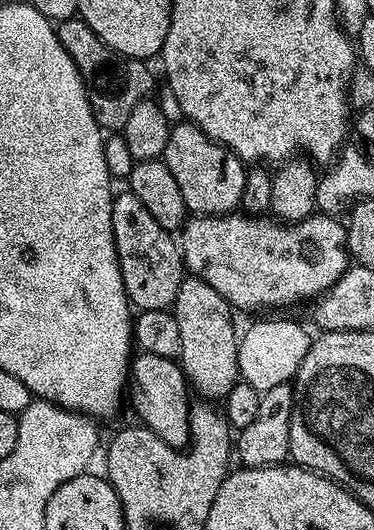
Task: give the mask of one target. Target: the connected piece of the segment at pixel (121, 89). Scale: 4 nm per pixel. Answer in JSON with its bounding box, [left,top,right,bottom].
[55,18,152,134]

